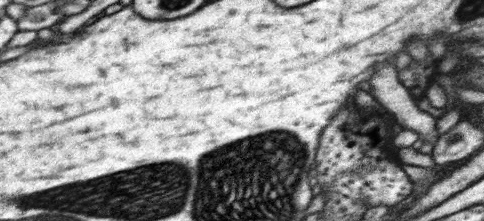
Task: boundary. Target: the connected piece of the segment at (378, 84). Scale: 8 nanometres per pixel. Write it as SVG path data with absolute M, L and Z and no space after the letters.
M394 64L380 66L380 70L372 74L372 82L368 84L370 84L372 98L383 106L386 113L393 115L395 124L416 132L418 139L424 144L436 142L438 133L434 129L435 118L418 109L408 89L396 80Z

